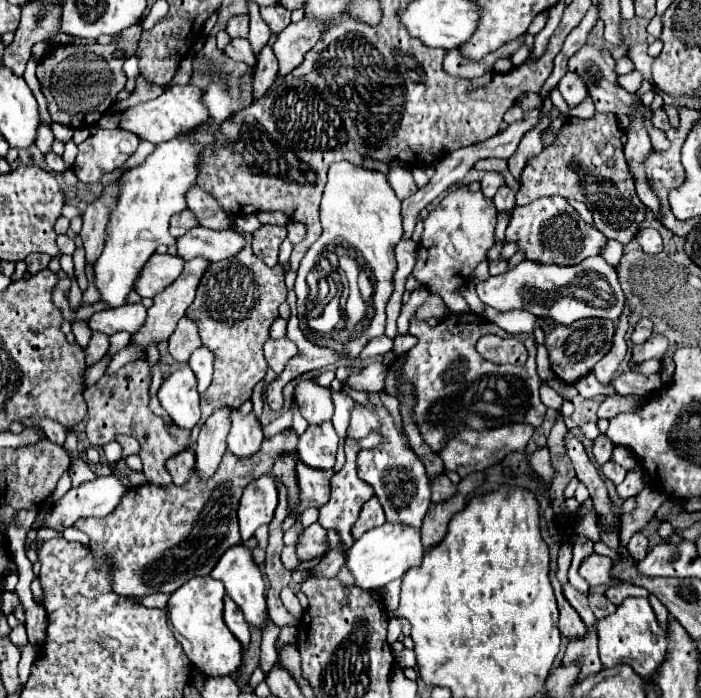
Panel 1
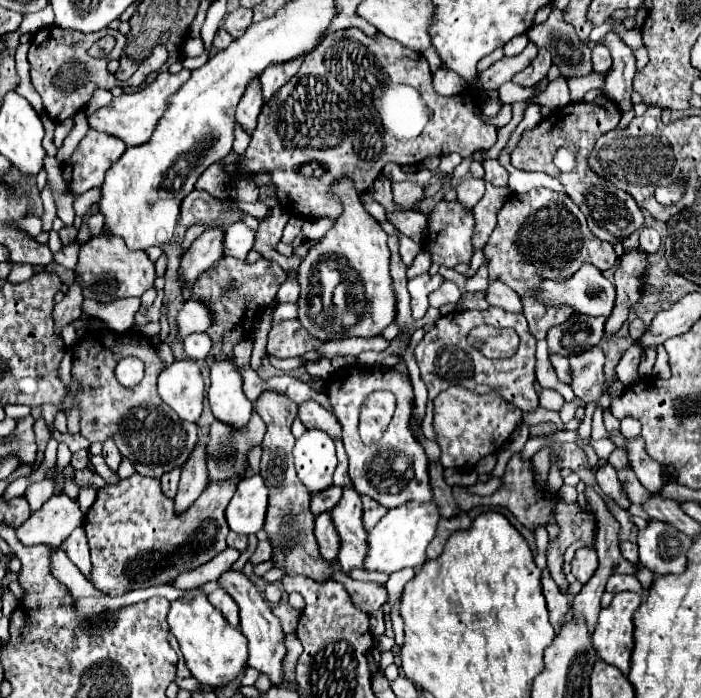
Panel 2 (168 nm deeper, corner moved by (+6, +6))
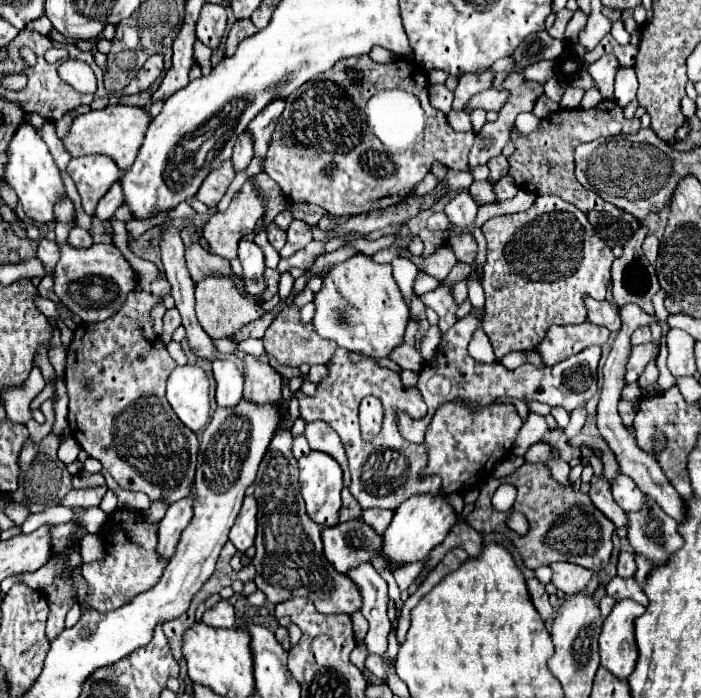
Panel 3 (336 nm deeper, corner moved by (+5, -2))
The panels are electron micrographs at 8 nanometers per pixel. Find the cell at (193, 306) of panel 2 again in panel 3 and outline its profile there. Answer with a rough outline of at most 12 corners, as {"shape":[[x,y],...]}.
{"shape":[[226,277],[196,285],[196,317],[212,339],[264,315]]}

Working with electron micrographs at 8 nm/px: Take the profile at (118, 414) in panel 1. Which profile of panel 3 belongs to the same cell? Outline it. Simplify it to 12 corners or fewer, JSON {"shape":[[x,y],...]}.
{"shape":[[160,297],[78,325],[68,423],[122,489],[174,503],[198,439],[164,395]]}

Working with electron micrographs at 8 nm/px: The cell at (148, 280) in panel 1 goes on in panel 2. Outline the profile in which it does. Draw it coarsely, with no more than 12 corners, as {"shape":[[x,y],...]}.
{"shape":[[95,235],[75,267],[85,299],[141,297],[155,263],[117,235]]}

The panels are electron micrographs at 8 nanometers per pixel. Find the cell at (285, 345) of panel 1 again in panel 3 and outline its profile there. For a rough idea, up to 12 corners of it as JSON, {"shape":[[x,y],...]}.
{"shape":[[284,307],[262,341],[280,365],[328,363],[334,341],[298,307]]}

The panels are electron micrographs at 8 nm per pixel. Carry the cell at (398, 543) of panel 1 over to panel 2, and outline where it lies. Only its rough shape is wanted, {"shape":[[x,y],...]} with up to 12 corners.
{"shape":[[393,507],[371,529],[367,571],[421,567],[439,507]]}

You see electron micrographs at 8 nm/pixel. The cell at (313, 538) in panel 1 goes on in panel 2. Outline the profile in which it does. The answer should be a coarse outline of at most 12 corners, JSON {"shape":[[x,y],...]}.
{"shape":[[327,511],[315,519],[321,555],[335,561],[341,539]]}

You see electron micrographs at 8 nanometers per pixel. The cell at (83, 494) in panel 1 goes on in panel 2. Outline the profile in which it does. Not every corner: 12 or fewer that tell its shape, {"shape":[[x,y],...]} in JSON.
{"shape":[[57,495],[15,529],[27,547],[57,549],[83,513]]}

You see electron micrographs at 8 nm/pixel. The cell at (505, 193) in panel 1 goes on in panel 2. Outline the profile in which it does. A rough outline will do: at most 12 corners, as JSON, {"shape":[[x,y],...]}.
{"shape":[[487,159],[485,181],[507,185],[509,173],[499,161]]}

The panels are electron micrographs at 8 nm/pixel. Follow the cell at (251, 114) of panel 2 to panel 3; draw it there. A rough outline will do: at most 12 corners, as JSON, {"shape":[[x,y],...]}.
{"shape":[[252,133],[238,135],[232,163],[236,171],[250,165],[254,157]]}

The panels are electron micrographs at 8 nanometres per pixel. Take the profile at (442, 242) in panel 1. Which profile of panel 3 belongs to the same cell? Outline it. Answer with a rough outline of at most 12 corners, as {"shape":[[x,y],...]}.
{"shape":[[450,233],[448,245],[462,263],[472,263],[476,243],[470,233]]}

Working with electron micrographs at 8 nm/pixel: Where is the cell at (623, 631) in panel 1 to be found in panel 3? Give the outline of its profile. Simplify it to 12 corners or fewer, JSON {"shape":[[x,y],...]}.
{"shape":[[622,599],[598,639],[602,667],[626,679],[636,665],[640,603]]}

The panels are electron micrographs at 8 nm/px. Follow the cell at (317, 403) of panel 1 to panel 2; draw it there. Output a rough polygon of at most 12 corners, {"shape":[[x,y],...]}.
{"shape":[[315,401],[299,407],[307,429],[341,439],[341,423]]}

